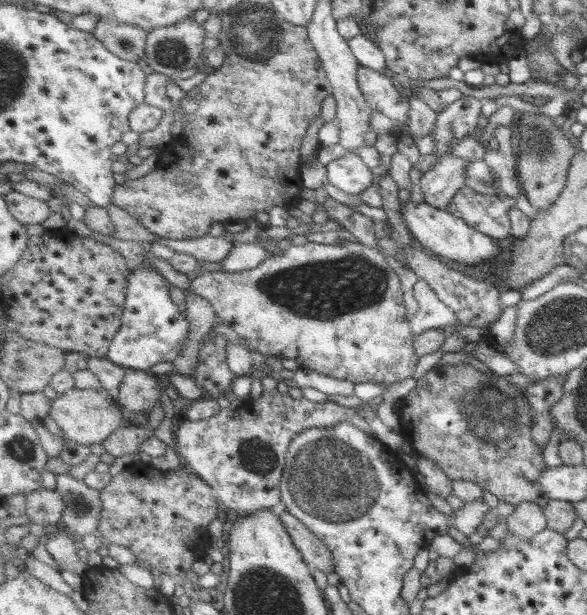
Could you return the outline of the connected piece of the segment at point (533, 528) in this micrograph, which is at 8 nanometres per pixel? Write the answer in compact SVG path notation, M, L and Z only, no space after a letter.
M532 502L516 507L516 513L508 518L508 528L518 536L533 538L549 528L545 508Z

